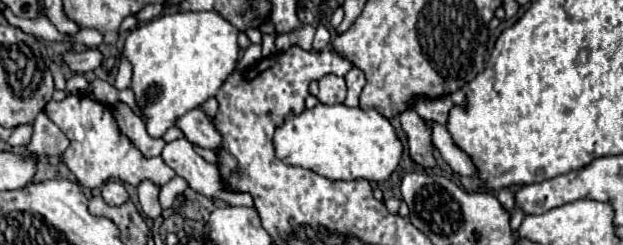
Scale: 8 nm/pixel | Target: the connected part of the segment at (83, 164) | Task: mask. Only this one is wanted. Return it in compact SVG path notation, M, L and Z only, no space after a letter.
M86 93L68 95L64 101L50 101L44 109L52 123L56 123L62 133L70 139L70 147L62 155L68 169L76 175L82 187L96 189L110 179L120 179L128 185L140 185L142 181L152 181L154 185L166 185L176 173L160 157L144 157L132 141L120 131L114 113L108 105L92 99Z

